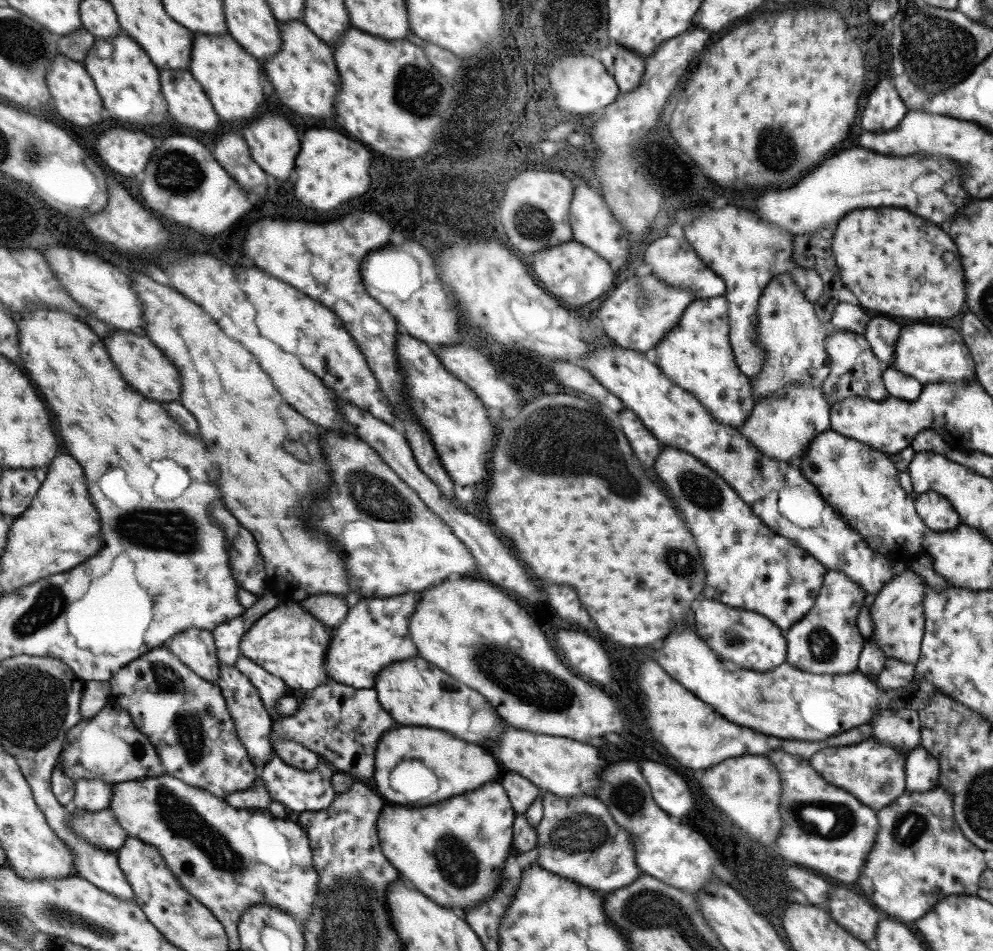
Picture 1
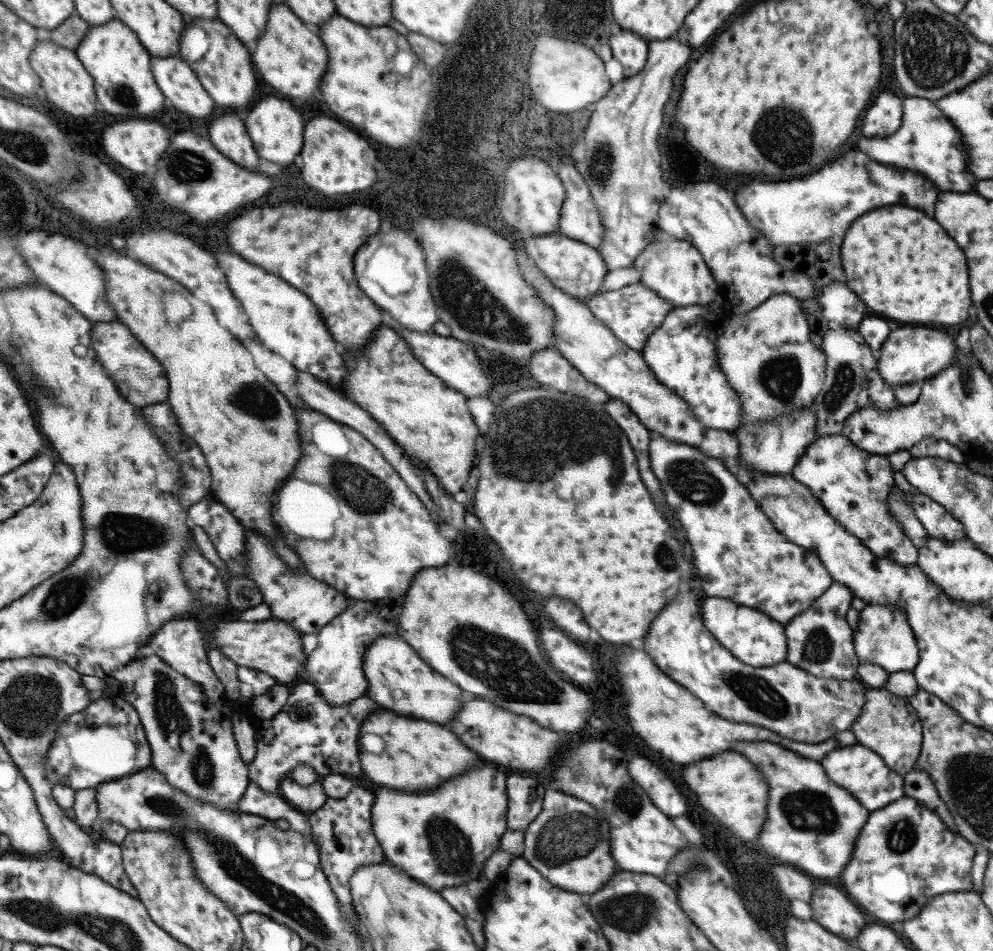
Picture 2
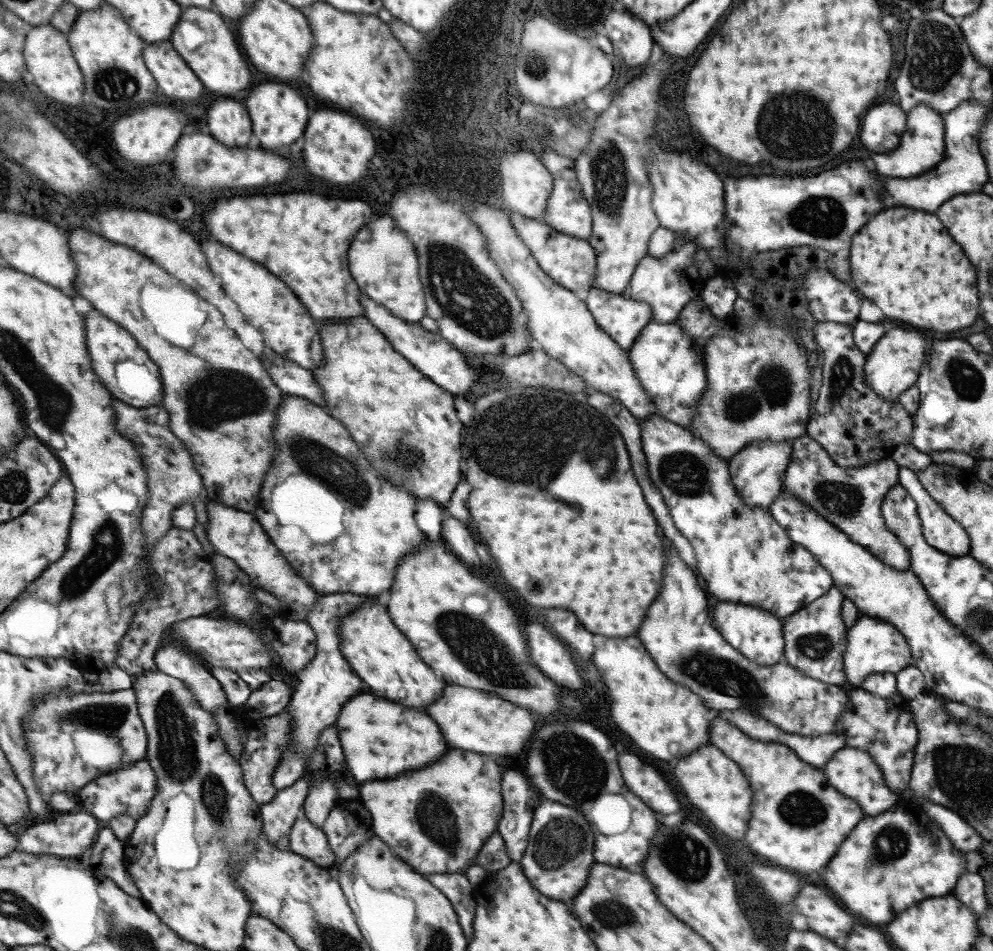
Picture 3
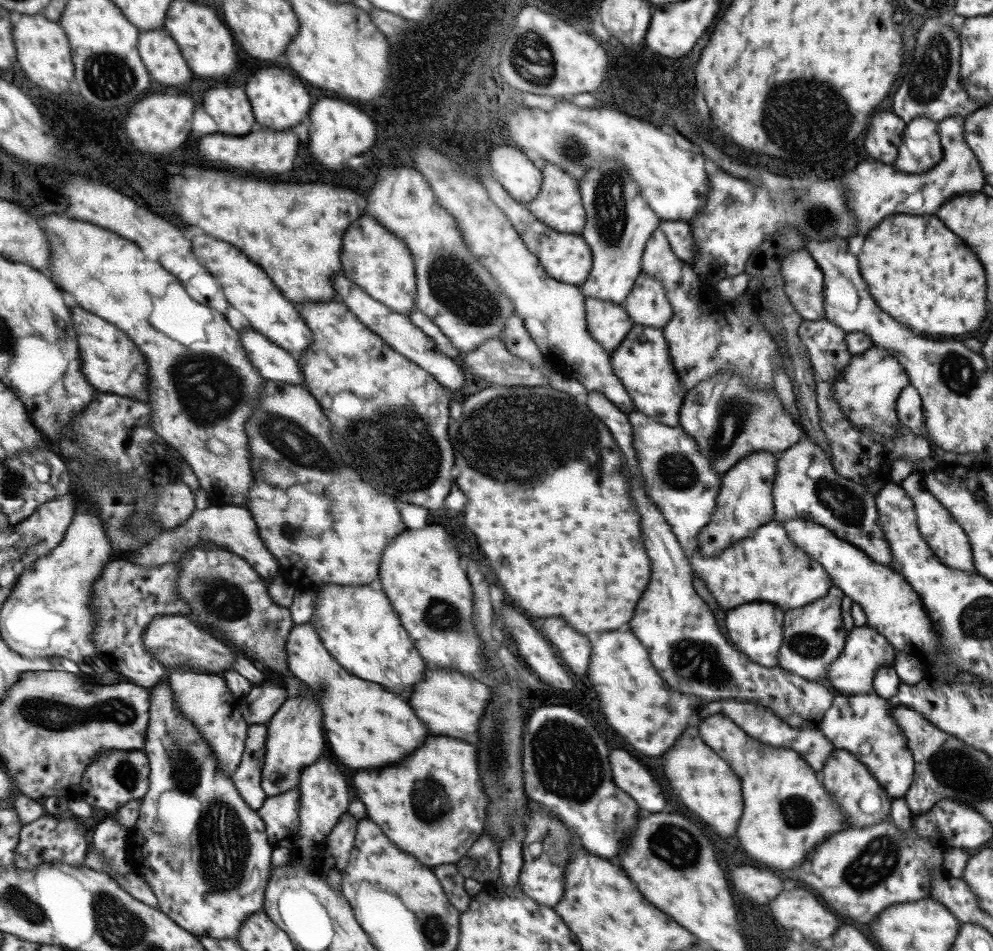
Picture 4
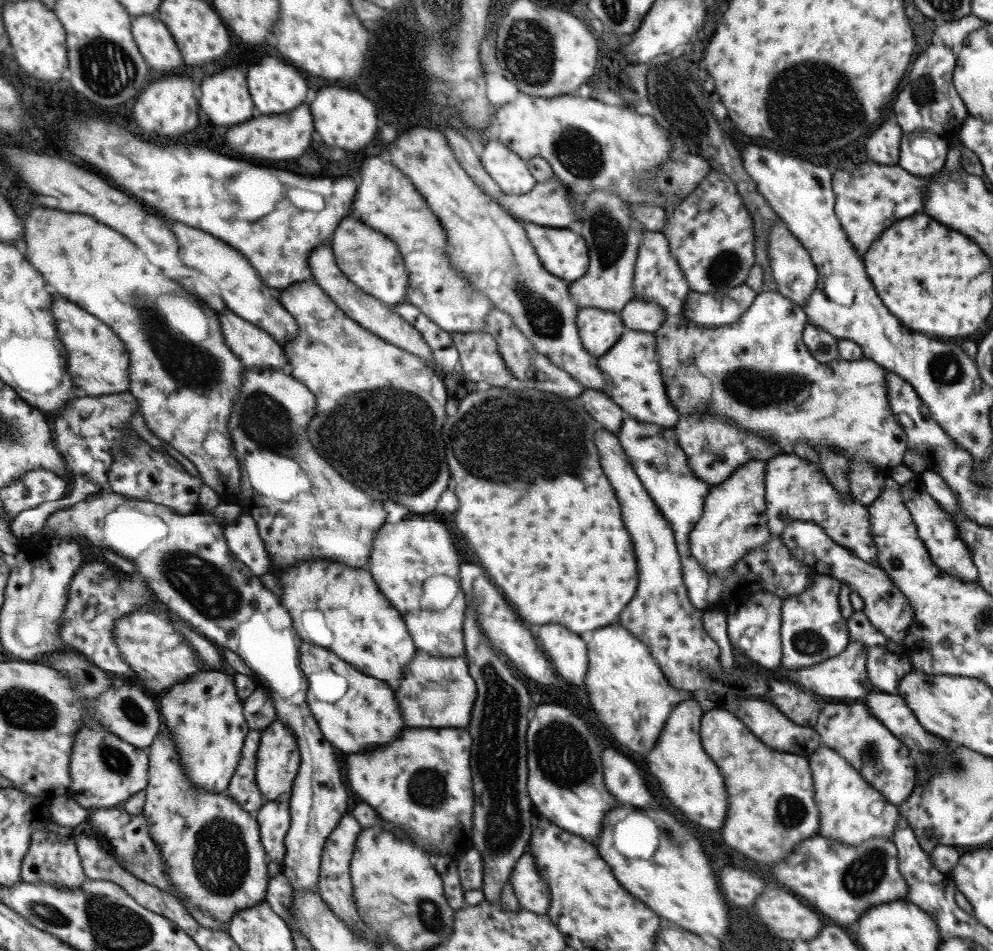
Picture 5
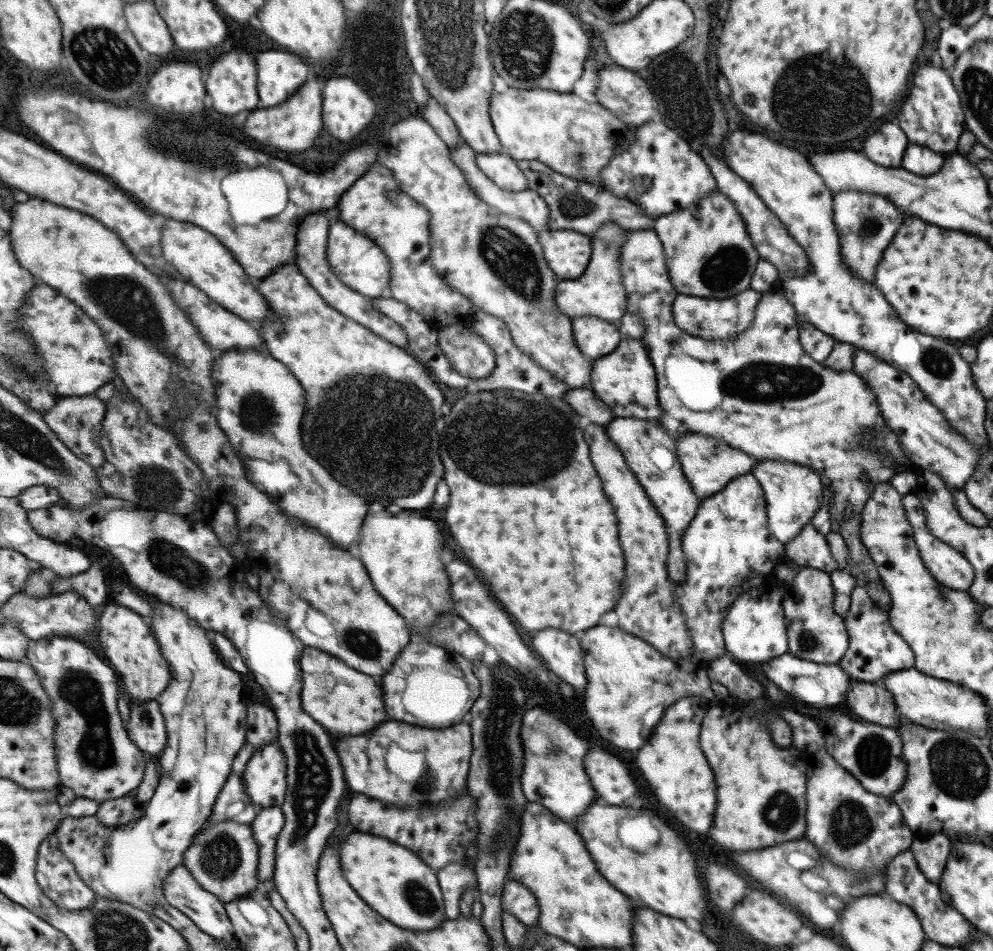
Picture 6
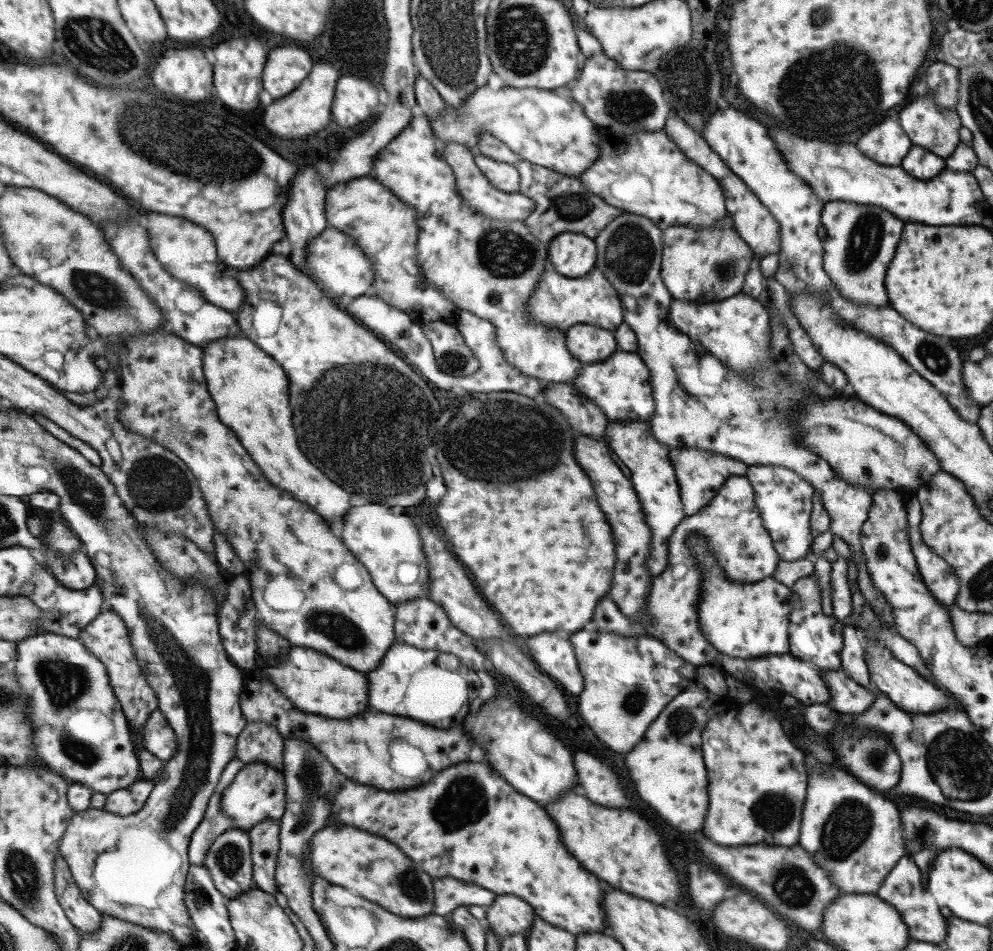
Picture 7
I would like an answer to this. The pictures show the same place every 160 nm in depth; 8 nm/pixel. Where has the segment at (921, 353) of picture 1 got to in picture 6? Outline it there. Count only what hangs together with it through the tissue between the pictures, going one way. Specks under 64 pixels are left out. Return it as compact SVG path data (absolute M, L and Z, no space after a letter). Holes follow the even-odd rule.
M652 228L624 232L625 240L620 248L620 273L622 276L621 284L626 294L626 312L629 314L636 313L644 326L643 334L640 336L643 348L647 351L647 356L652 362L657 387L657 400L661 414L659 415L658 422L662 429L673 439L679 438L682 434L694 432L701 436L710 436L715 440L724 442L727 446L735 448L752 456L756 461L763 460L777 460L787 461L788 463L795 463L799 466L804 466L811 469L819 476L825 476L829 479L829 484L832 490L832 500L830 503L830 518L837 522L841 520L841 516L849 516L850 514L860 514L860 511L865 504L865 501L871 496L872 490L877 484L888 482L888 480L896 473L895 466L892 460L887 458L886 454L878 454L874 448L870 448L868 442L874 437L877 431L887 429L883 417L880 415L877 404L875 403L874 394L871 389L866 385L866 381L861 376L857 376L852 369L844 370L831 370L826 365L821 365L809 358L801 348L798 341L798 320L796 319L796 312L789 304L789 301L782 295L772 289L767 293L762 293L759 302L756 304L753 320L749 328L745 328L741 334L736 338L729 341L726 340L705 340L698 336L691 336L684 330L675 326L672 319L672 302L677 296L678 292L673 288L670 283L668 272L666 269L666 260L662 251L662 245L656 237L655 231Z

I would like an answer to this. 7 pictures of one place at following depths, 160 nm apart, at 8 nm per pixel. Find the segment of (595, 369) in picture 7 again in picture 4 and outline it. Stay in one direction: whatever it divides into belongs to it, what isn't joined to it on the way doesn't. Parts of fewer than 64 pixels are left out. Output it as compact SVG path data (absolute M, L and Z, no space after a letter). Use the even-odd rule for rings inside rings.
M634 324L619 346L609 352L609 357L611 370L630 396L634 410L661 424L677 426L685 390L671 364L662 329Z

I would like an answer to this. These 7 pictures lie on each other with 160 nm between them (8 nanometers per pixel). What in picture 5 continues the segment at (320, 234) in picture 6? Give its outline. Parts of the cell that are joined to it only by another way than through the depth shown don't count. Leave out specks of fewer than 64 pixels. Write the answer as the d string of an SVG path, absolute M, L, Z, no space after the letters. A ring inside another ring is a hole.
M323 244L319 252L315 250L311 256L310 269L313 270L315 282L343 309L353 320L359 321L366 329L374 332L377 336L383 337L383 340L390 341L391 344L398 345L399 348L412 352L420 356L430 366L435 367L434 352L431 350L425 337L414 327L413 324L404 320L404 318L392 306L385 304L382 300L375 298L372 294L366 293L359 288L343 271L339 268L333 250L329 244Z

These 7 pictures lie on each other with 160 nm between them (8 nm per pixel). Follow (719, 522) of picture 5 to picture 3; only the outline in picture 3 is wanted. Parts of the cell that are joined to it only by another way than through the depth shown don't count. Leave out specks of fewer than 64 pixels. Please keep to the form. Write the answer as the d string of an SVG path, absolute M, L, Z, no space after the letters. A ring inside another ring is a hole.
M754 440L726 461L731 484L743 504L769 508L771 501L781 489L783 473L791 456L791 443L791 440L782 440L781 442Z

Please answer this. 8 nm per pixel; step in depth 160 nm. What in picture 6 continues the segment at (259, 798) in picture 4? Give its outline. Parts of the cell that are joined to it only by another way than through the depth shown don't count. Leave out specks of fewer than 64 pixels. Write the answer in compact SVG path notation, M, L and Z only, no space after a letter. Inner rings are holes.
M247 742L246 746L239 751L234 760L234 770L231 773L226 786L223 787L217 802L214 804L214 810L207 820L210 824L221 822L222 820L237 820L243 823L252 823L257 815L263 810L255 806L249 795L246 793L246 784L244 774L247 763L255 754L256 748Z

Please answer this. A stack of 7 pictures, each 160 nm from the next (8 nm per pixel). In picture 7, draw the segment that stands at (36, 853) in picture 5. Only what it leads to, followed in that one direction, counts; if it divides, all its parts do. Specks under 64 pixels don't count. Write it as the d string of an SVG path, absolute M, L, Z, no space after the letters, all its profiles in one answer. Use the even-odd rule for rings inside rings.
M62 854L58 855L54 871L59 902L66 909L71 922L87 934L97 932L102 927L104 916L81 892L69 863L62 857Z

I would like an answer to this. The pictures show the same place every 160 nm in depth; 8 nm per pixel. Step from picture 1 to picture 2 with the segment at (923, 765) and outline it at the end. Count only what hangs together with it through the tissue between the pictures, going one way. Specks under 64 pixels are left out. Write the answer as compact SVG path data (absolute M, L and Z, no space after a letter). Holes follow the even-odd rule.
M912 768L902 777L902 789L905 797L914 798L930 808L942 820L942 823L950 828L951 832L956 832L956 826L950 812L942 803L926 772Z

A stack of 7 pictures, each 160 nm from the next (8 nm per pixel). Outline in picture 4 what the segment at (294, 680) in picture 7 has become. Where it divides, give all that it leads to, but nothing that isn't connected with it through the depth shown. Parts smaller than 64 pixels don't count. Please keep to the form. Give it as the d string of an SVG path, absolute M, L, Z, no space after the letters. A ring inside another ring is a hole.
M297 622L287 643L291 670L312 692L322 692L325 733L329 749L336 758L351 768L385 768L399 764L407 752L415 752L429 736L427 726L417 718L415 710L397 694L387 692L381 684L361 680L351 674L327 650L319 633L310 622Z

